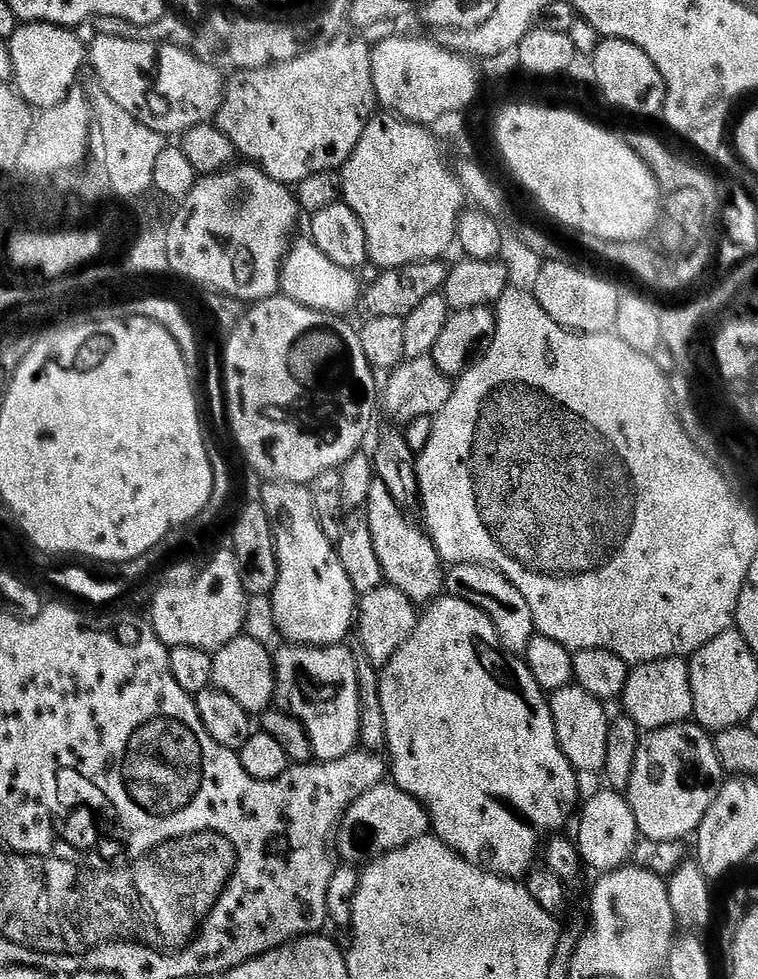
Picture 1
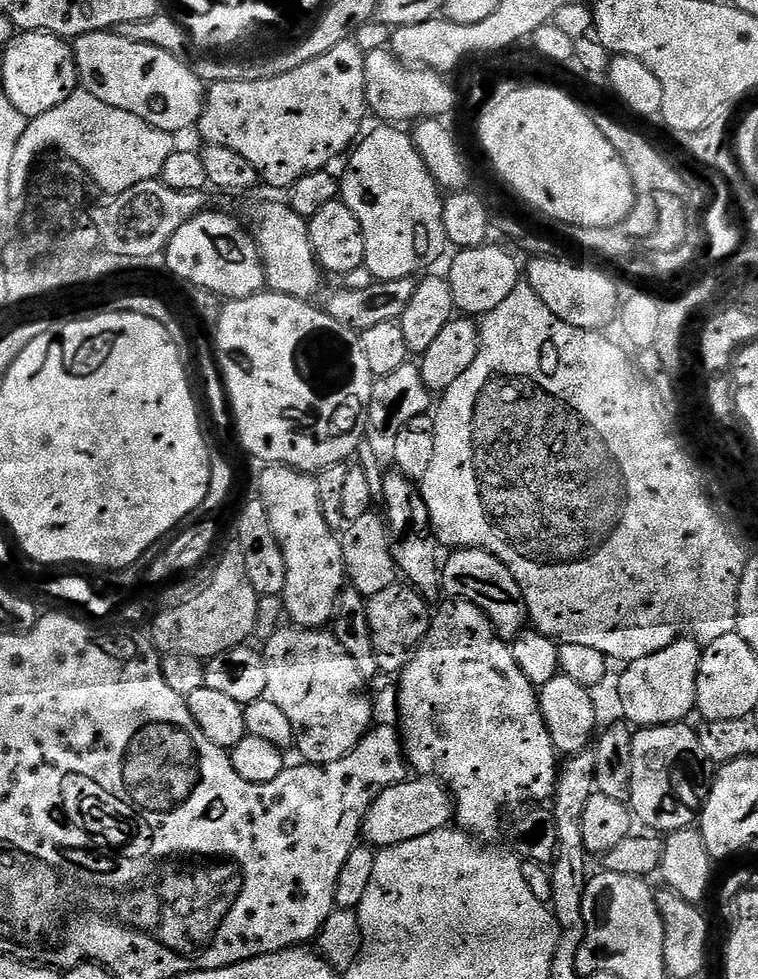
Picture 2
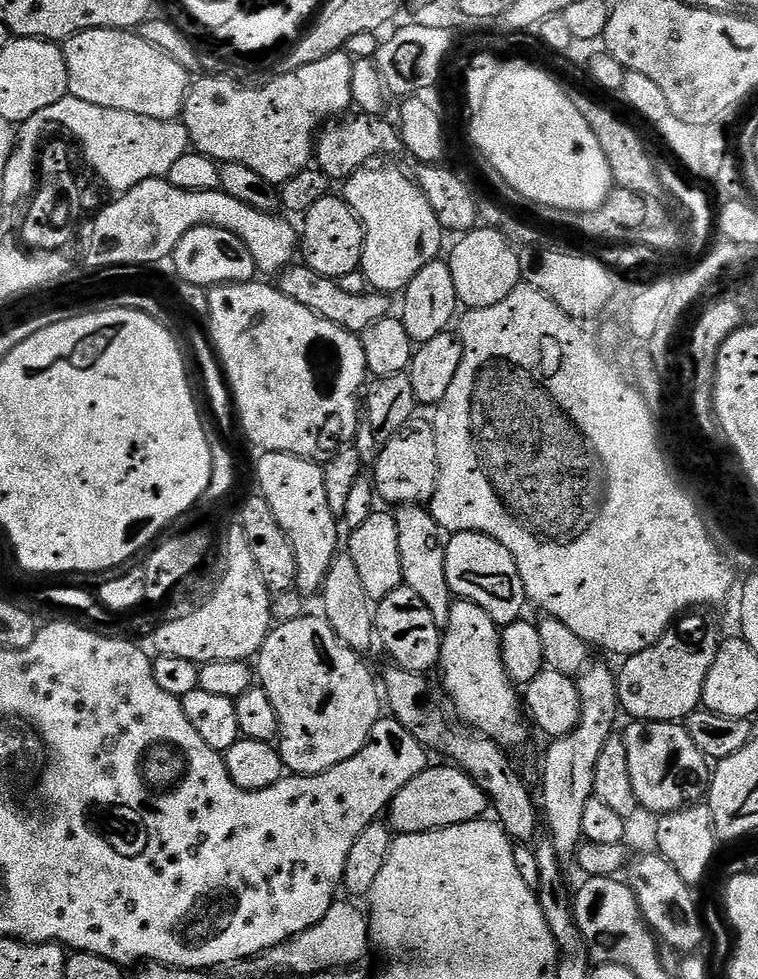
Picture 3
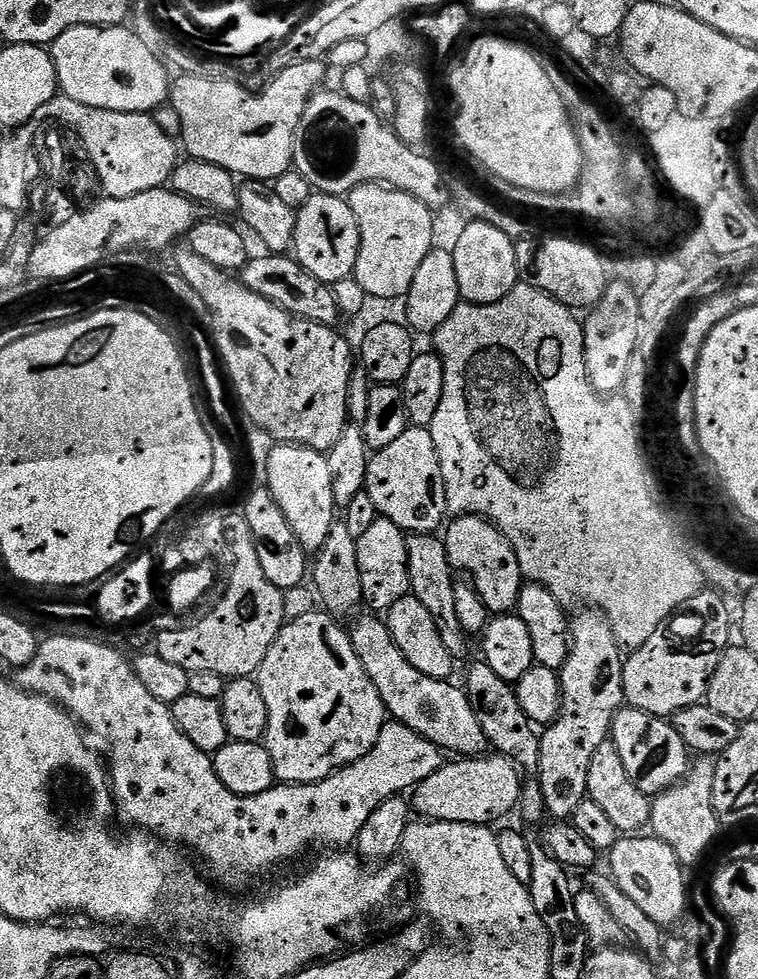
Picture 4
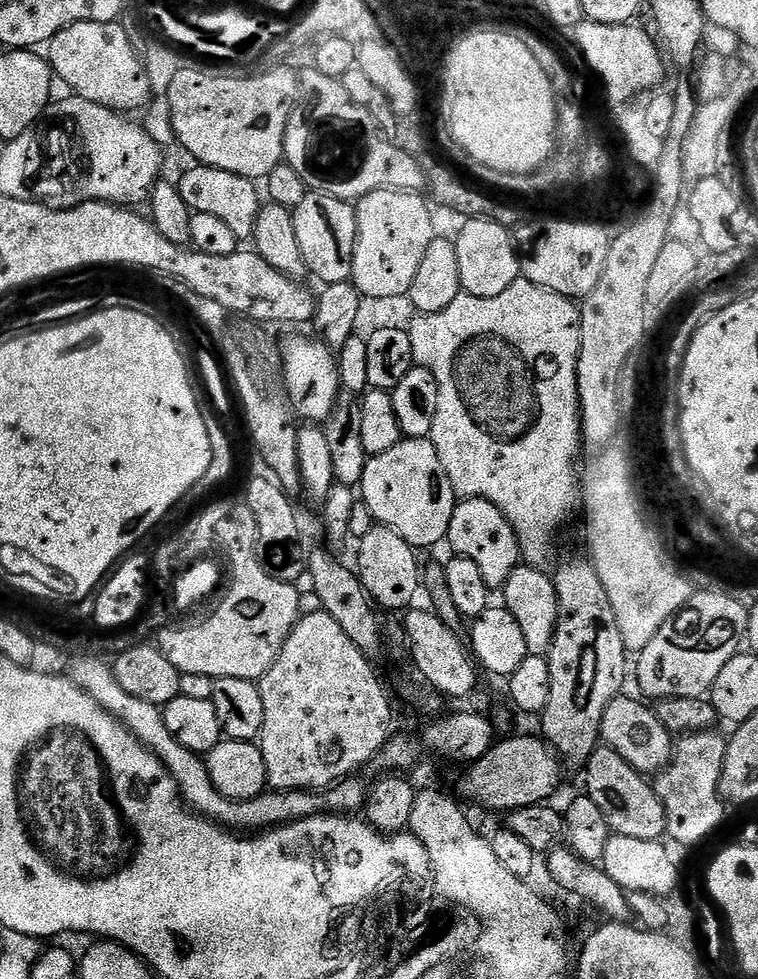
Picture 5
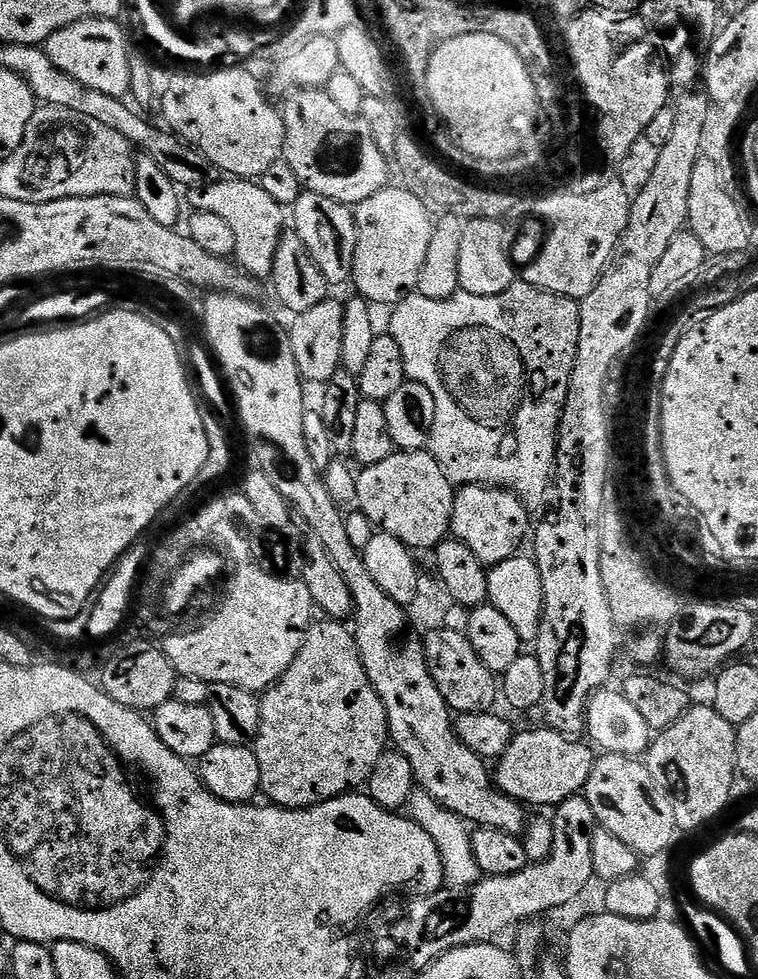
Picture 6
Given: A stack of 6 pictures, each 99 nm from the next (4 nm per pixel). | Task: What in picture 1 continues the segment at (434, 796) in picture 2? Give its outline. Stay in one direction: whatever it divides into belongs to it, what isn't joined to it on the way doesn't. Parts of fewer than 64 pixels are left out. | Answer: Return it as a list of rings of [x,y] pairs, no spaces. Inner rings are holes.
[[[385,782],[362,794],[362,798],[358,798],[344,811],[344,817],[338,825],[338,856],[349,865],[364,866],[378,856],[429,835],[429,832],[428,811],[424,805],[398,785]]]

